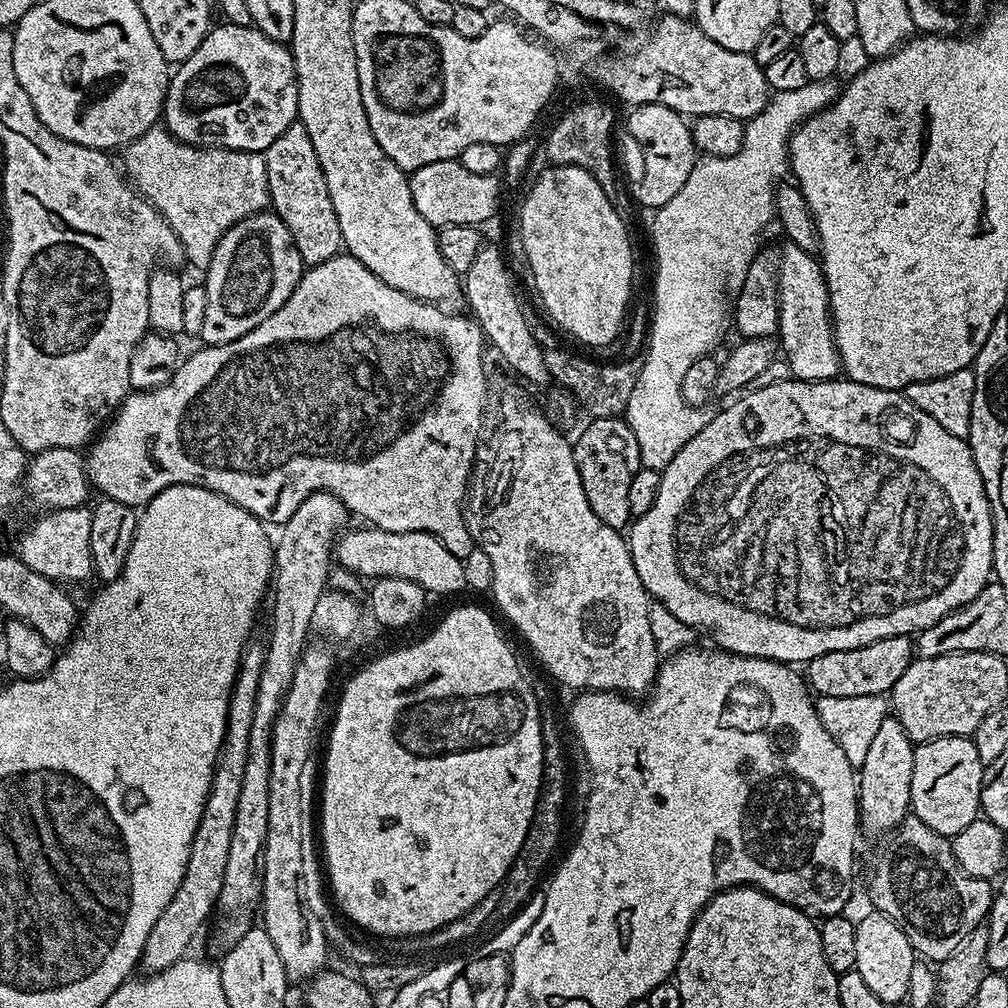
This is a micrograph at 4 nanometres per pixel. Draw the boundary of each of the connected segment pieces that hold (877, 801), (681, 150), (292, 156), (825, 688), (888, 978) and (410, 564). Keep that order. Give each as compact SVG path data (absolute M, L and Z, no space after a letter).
M894 718L882 722L882 727L876 733L866 754L866 762L858 769L858 824L868 834L888 834L903 822L904 817L909 815L912 807L910 798L910 778L914 774L914 754L916 753L914 742L902 730L902 722Z
M637 104L629 112L632 113L628 116L628 132L644 159L644 173L636 184L636 200L642 207L655 210L666 206L666 202L682 190L686 178L690 178L690 170L696 165L698 149L692 141L689 121L670 106Z
M297 122L282 130L282 134L270 142L263 158L271 211L285 223L302 264L321 264L341 255L344 239L338 227L338 214L334 214L334 202L330 202L330 190L326 190L326 178L322 174L318 154L314 154L314 142L310 142L310 134L306 134L306 126Z
M901 634L858 646L854 650L834 650L807 661L806 679L809 689L817 697L862 698L862 694L883 696L891 693L892 687L914 659L914 644L907 635Z
M875 910L869 913L869 916L862 917L856 924L858 958L854 970L862 974L866 986L870 986L870 990L874 990L878 998L882 998L885 1006L892 1006L899 1000L907 1001L911 964L914 961L912 944L890 918Z
M371 526L360 527L364 528L345 531L334 546L337 563L339 560L346 569L369 580L386 577L408 579L431 595L454 594L465 586L463 559L454 555L451 548L447 548L431 532L382 531Z

